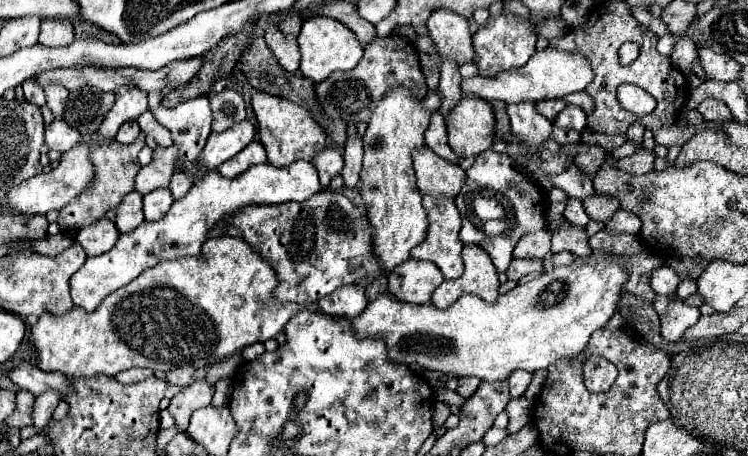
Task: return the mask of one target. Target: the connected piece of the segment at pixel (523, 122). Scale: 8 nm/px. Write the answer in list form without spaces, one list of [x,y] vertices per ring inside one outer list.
[[[520,102],[520,104],[506,104],[506,112],[510,116],[512,134],[522,138],[530,150],[540,150],[542,144],[548,140],[552,122],[546,120],[542,114],[538,114],[534,102]]]

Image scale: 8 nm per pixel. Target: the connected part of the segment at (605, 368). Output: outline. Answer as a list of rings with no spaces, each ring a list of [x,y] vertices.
[[[590,358],[584,364],[584,384],[590,392],[606,392],[616,382],[618,370],[606,358]]]

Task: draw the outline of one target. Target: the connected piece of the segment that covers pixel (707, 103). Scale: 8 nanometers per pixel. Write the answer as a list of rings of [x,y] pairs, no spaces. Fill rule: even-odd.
[[[706,98],[698,106],[698,112],[708,122],[732,122],[732,112],[728,110],[728,106],[720,100],[714,100],[714,98]]]

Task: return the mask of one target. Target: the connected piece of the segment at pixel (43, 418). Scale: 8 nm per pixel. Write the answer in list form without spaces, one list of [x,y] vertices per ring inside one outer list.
[[[46,390],[40,396],[36,396],[36,404],[34,404],[32,418],[34,418],[34,428],[38,432],[44,430],[50,424],[52,412],[58,406],[58,402],[60,402],[60,394],[56,390]]]

